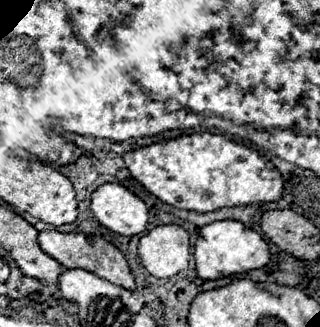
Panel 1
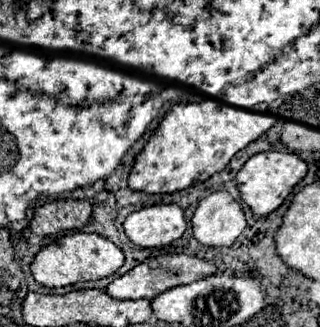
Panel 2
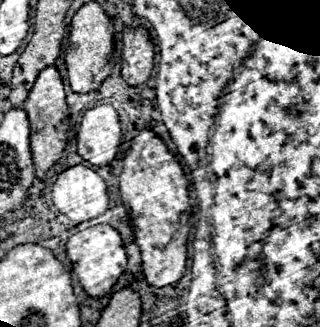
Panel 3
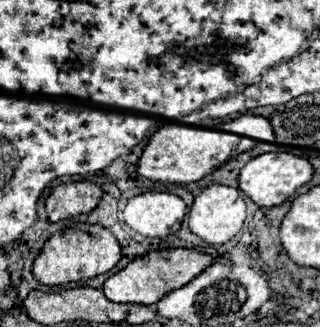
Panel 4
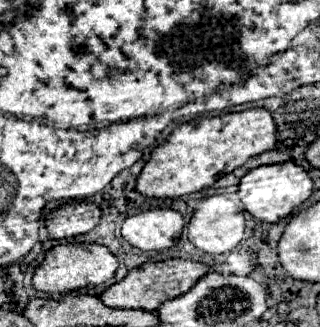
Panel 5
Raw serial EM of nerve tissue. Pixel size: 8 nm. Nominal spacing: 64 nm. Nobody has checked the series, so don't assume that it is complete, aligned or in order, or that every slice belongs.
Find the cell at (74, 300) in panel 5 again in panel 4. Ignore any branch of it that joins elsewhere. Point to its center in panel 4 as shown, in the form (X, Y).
(90, 306)

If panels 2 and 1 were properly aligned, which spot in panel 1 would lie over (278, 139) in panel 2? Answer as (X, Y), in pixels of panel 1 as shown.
(266, 220)

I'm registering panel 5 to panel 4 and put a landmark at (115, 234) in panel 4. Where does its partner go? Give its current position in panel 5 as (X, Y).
(113, 250)

